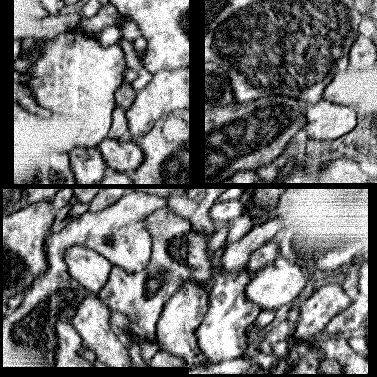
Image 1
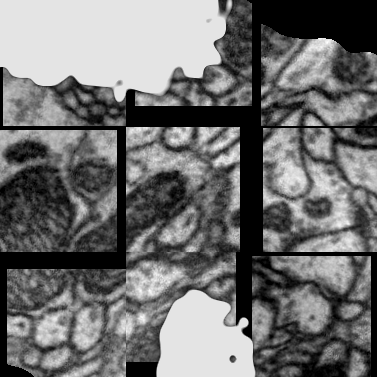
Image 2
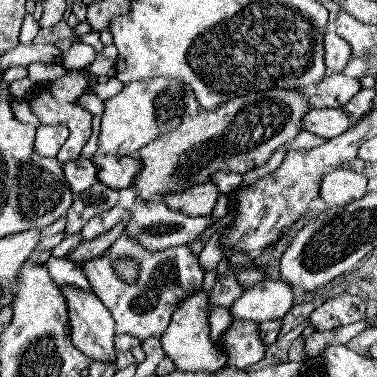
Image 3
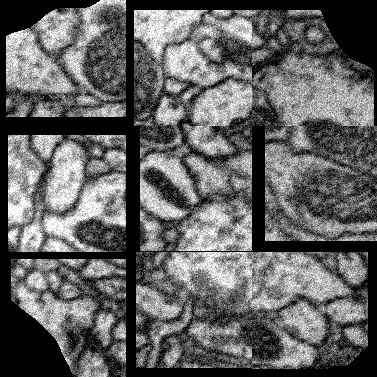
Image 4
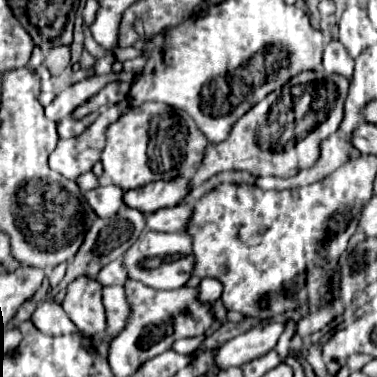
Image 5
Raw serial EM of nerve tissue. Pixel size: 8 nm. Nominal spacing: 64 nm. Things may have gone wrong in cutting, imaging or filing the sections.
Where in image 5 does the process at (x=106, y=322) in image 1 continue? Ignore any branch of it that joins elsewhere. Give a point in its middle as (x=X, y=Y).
(x=85, y=308)

